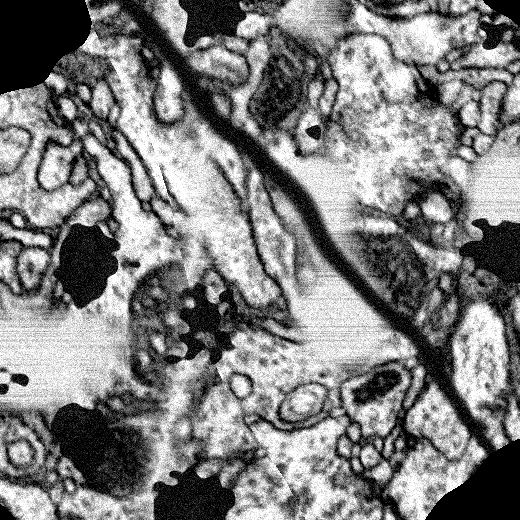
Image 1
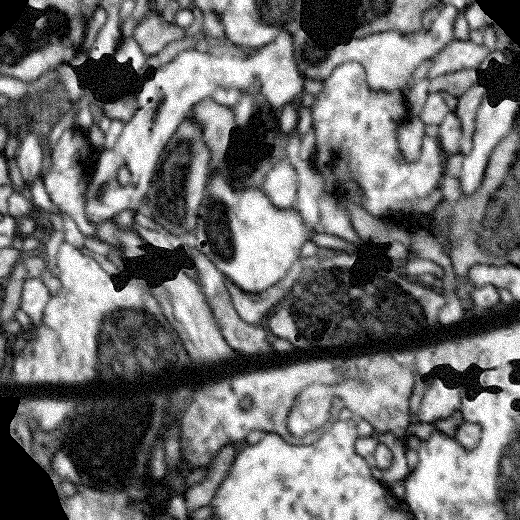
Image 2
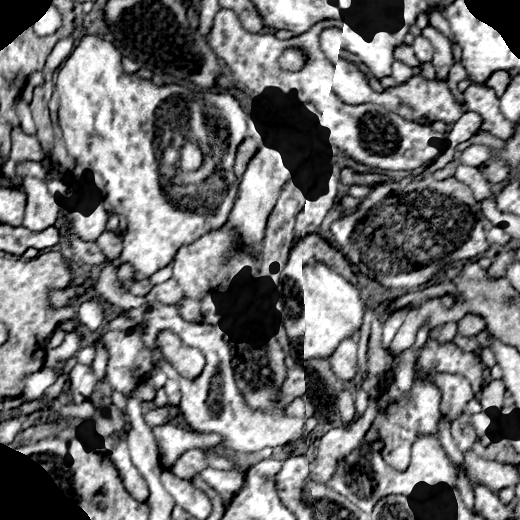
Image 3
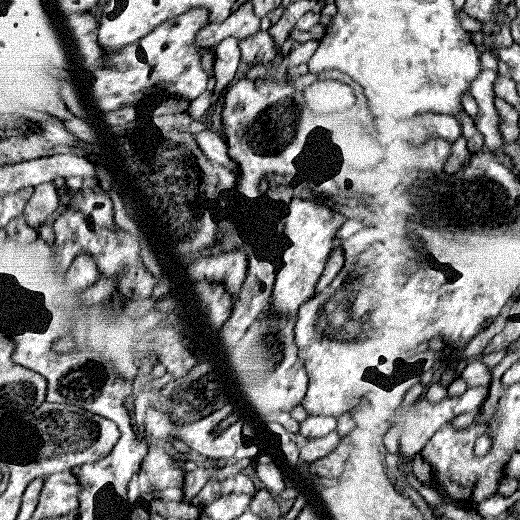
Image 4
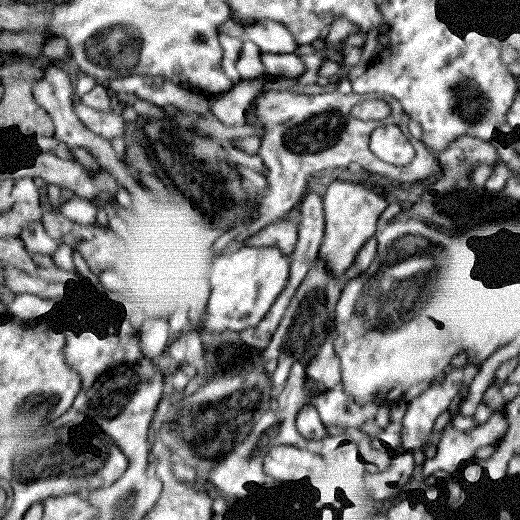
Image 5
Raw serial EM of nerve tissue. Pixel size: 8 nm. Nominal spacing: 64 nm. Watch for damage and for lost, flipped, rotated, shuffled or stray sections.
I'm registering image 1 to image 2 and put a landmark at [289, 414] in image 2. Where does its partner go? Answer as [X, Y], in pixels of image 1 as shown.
[284, 403]

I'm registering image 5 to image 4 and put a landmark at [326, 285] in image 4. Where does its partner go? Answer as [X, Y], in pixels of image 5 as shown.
[359, 268]

